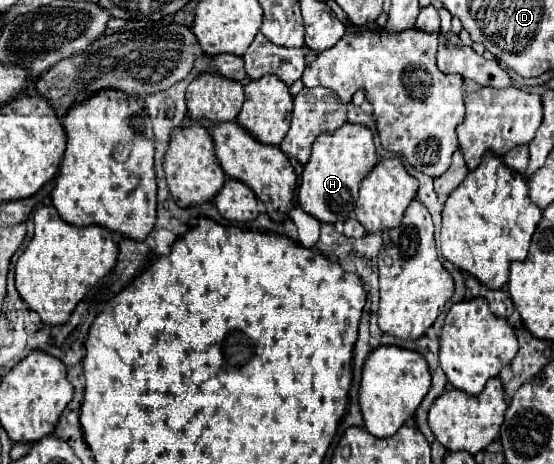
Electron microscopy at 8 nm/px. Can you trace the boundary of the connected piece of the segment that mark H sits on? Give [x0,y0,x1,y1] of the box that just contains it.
[298,122,378,224]

